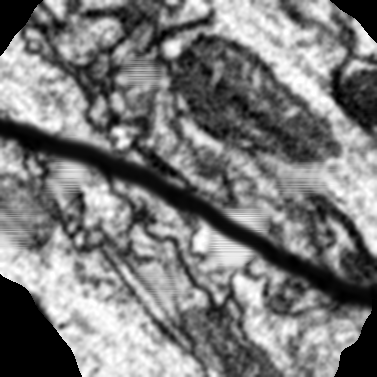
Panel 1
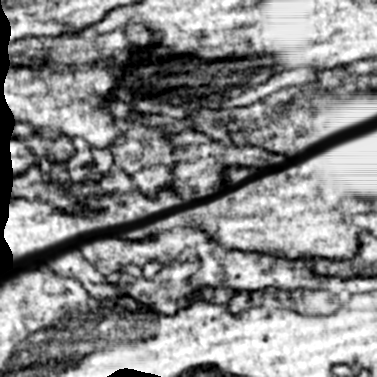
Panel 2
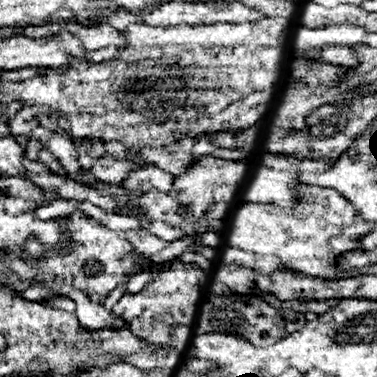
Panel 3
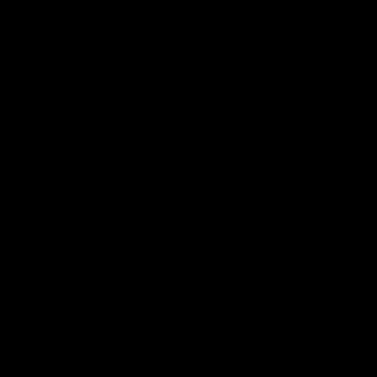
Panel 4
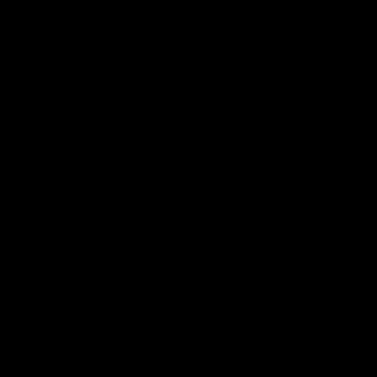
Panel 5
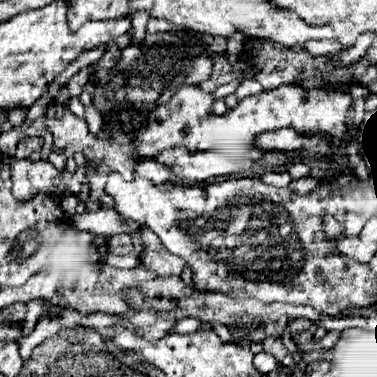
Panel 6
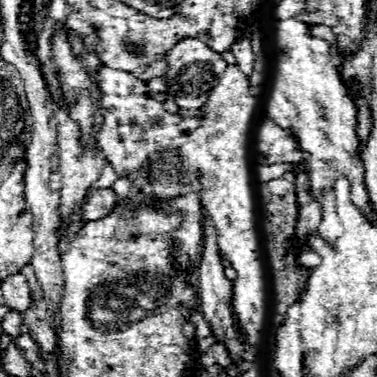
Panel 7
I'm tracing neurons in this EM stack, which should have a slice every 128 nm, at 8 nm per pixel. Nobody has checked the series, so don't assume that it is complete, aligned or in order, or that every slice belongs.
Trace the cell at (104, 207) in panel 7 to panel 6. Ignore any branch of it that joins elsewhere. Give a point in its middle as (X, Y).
(166, 264)

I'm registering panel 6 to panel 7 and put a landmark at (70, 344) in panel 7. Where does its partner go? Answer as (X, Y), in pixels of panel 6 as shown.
(318, 297)

